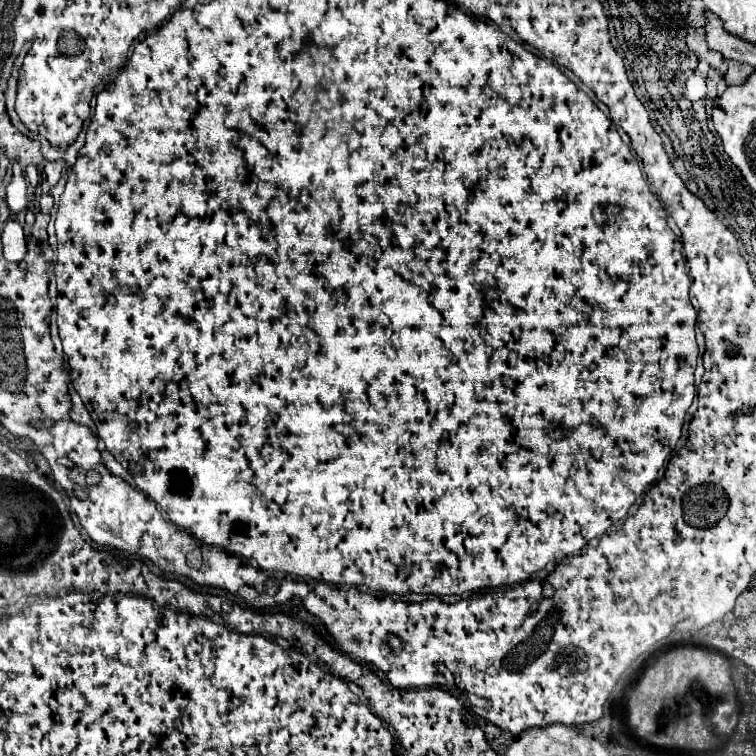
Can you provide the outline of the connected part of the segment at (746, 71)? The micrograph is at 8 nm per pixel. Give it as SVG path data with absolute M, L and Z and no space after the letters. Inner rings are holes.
M728 62L728 72L724 76L726 84L728 86L738 86L738 84L744 84L744 80L748 80L748 76L754 72L752 66L748 64L740 64L740 62Z

